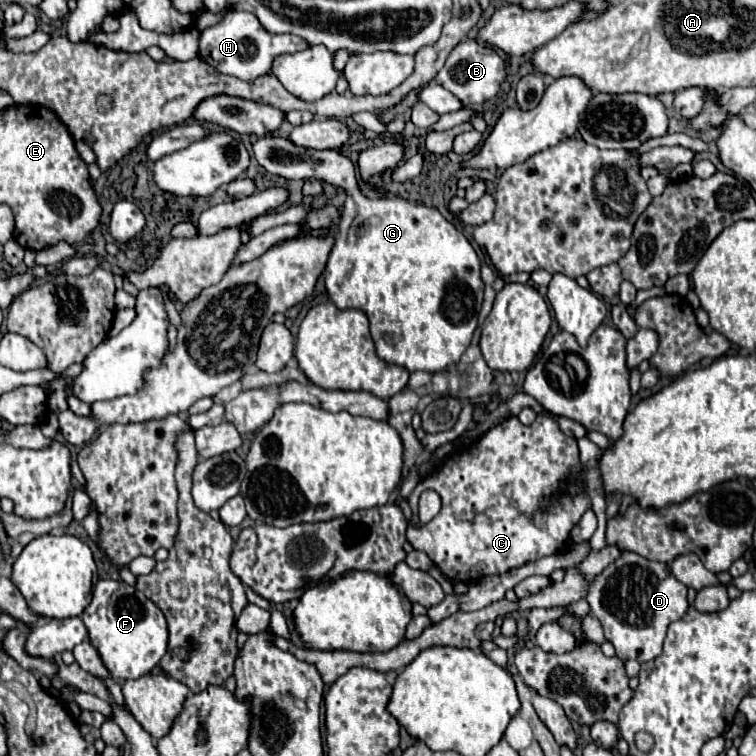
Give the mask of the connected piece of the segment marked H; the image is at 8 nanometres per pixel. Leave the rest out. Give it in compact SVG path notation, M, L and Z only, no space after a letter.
M228 11L228 15L214 27L206 29L200 37L200 59L214 65L224 75L234 75L244 81L266 75L272 67L272 59L282 53L296 53L306 49L308 43L292 33L270 33L248 11Z

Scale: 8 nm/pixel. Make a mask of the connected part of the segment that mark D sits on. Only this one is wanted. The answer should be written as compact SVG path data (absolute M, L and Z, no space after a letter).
M624 553L592 581L586 601L602 623L606 639L616 647L616 657L646 663L662 653L668 625L686 615L686 591L688 587L676 581L666 563L650 561L636 553Z

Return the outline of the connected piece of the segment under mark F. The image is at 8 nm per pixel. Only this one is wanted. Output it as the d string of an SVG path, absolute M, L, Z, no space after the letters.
M98 579L94 597L82 613L82 621L88 627L90 643L114 679L138 679L150 673L166 653L168 627L164 613L124 581Z

